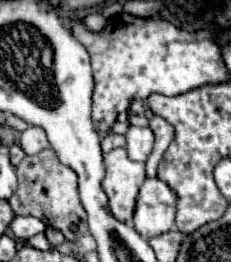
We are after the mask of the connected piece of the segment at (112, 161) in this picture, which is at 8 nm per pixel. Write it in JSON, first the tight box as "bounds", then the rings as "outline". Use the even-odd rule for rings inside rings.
{"bounds":[102,149,144,223],"outline":[[[114,149],[104,155],[106,177],[102,189],[108,195],[108,205],[116,219],[128,223],[134,215],[136,195],[144,183],[144,163],[130,161],[124,149]]]}

